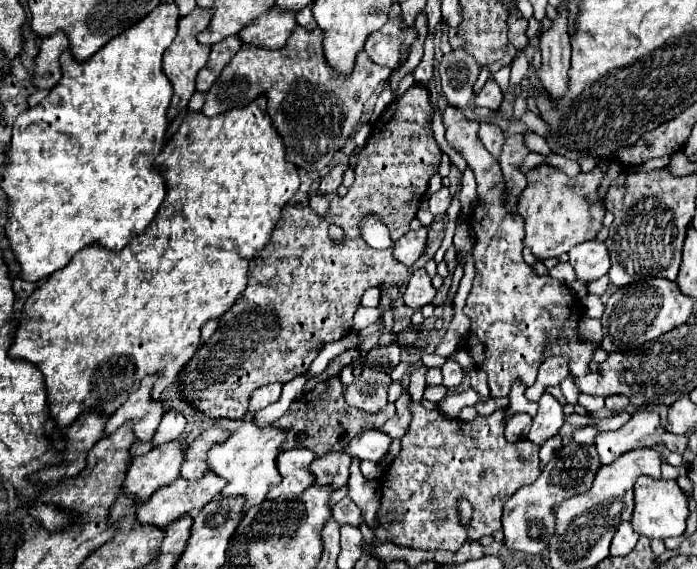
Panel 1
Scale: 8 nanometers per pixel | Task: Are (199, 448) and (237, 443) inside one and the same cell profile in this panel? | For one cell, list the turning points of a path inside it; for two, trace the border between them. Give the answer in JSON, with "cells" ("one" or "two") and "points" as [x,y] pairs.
{"cells":"two","points":[[208,468],[208,454],[209,451],[213,448],[213,445],[226,441],[232,434]]}

